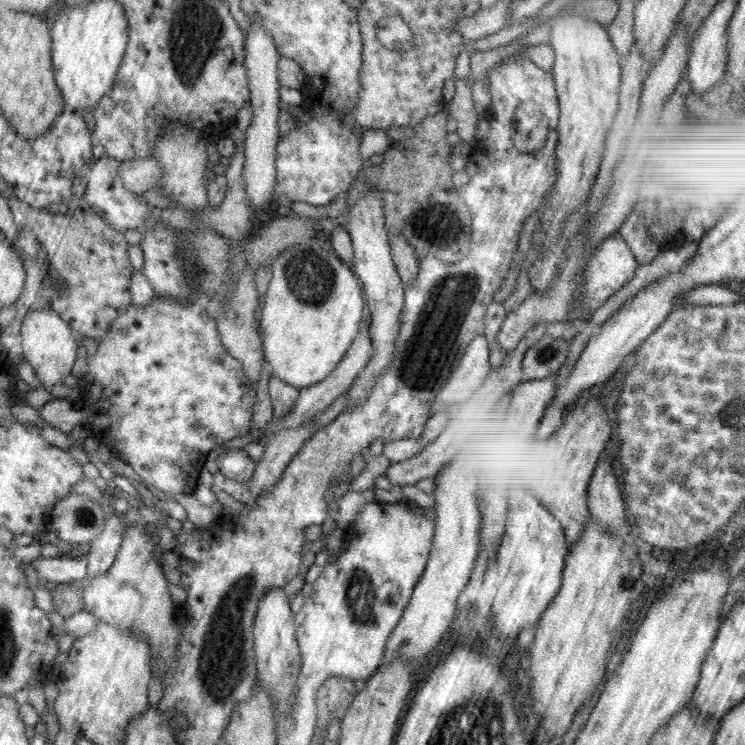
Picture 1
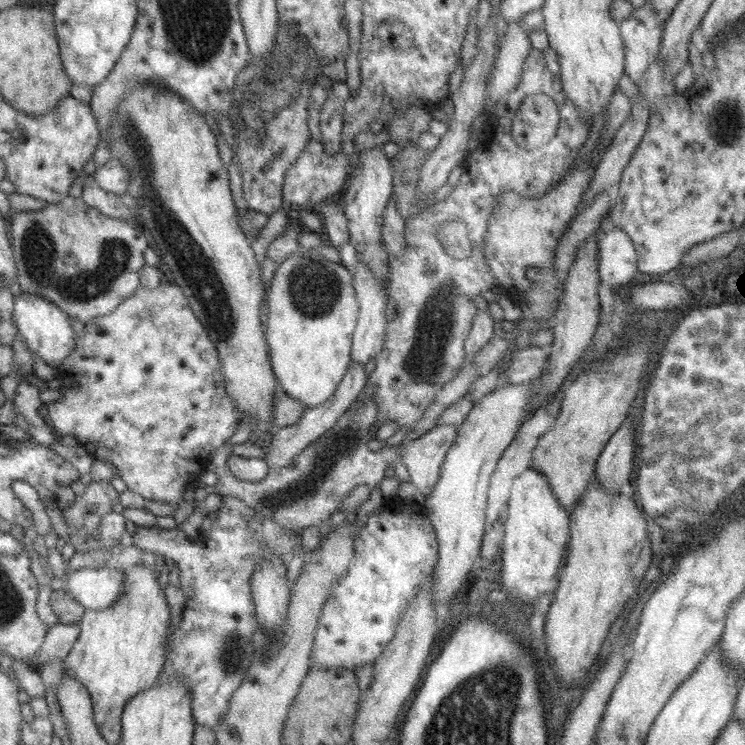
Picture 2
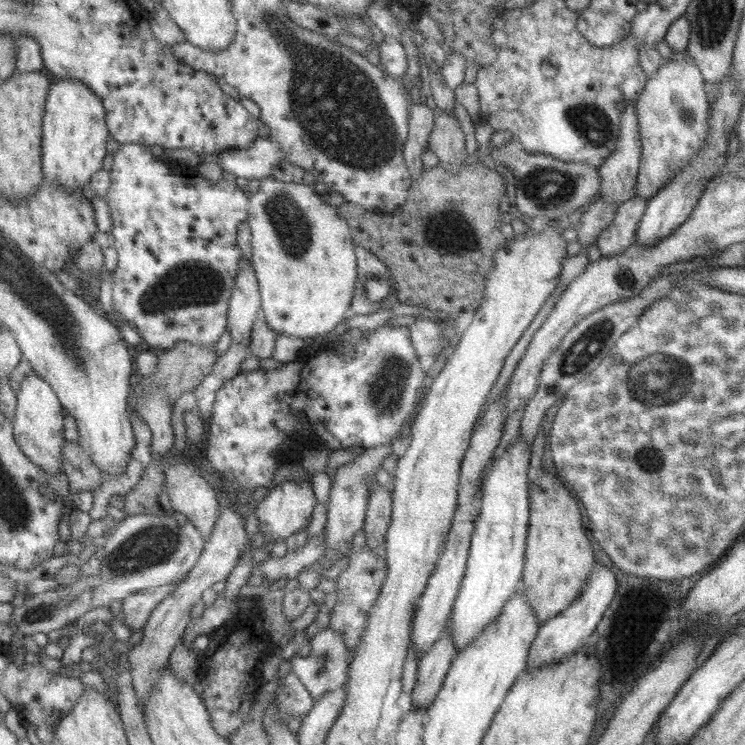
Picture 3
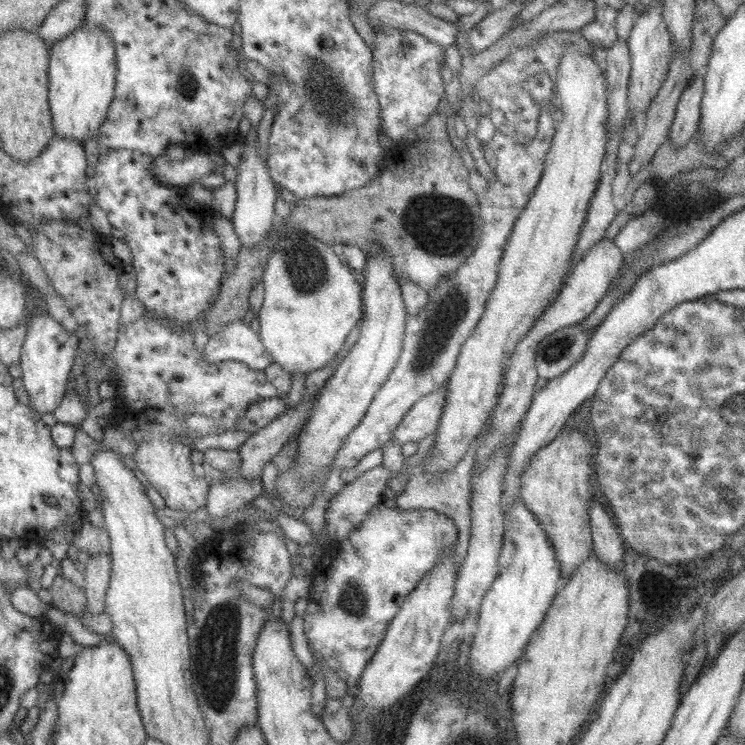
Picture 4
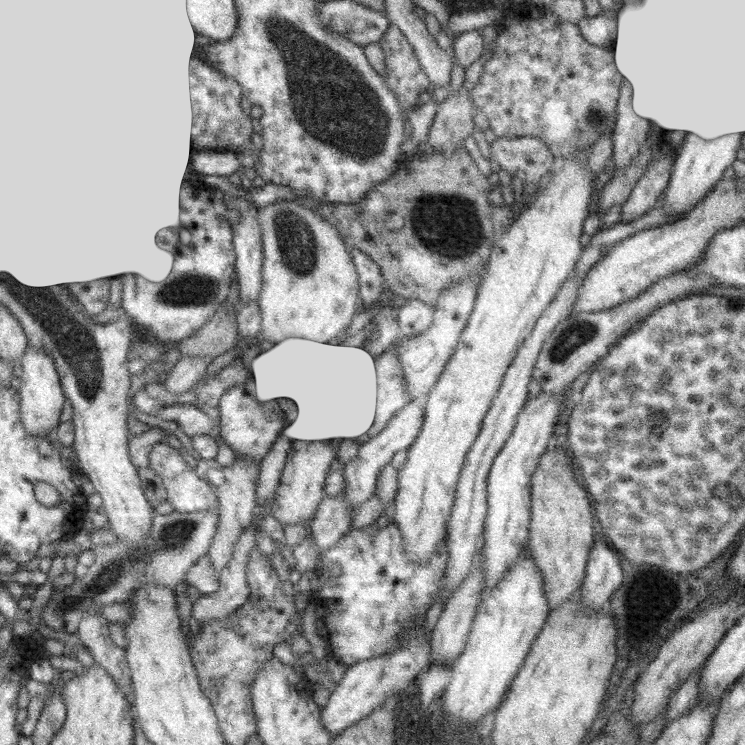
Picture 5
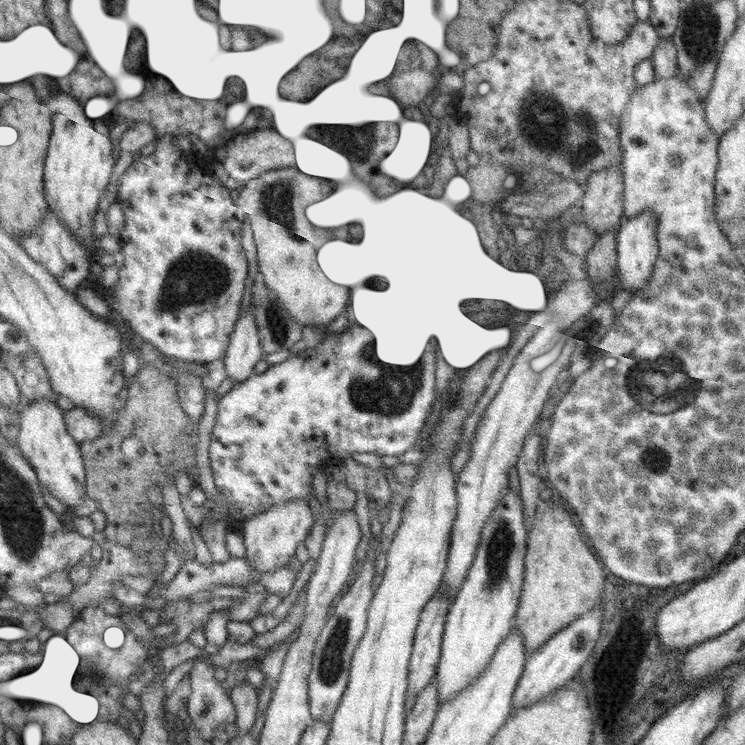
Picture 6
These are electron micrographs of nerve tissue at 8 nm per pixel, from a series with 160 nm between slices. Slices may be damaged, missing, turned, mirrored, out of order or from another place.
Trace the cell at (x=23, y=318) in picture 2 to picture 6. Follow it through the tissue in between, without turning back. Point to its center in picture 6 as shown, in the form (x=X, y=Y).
(x=56, y=457)

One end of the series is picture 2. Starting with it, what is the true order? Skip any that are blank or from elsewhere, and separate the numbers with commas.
2, 1, 4, 5, 3, 6

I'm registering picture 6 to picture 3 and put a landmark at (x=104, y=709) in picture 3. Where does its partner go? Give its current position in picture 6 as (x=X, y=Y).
(x=111, y=712)

